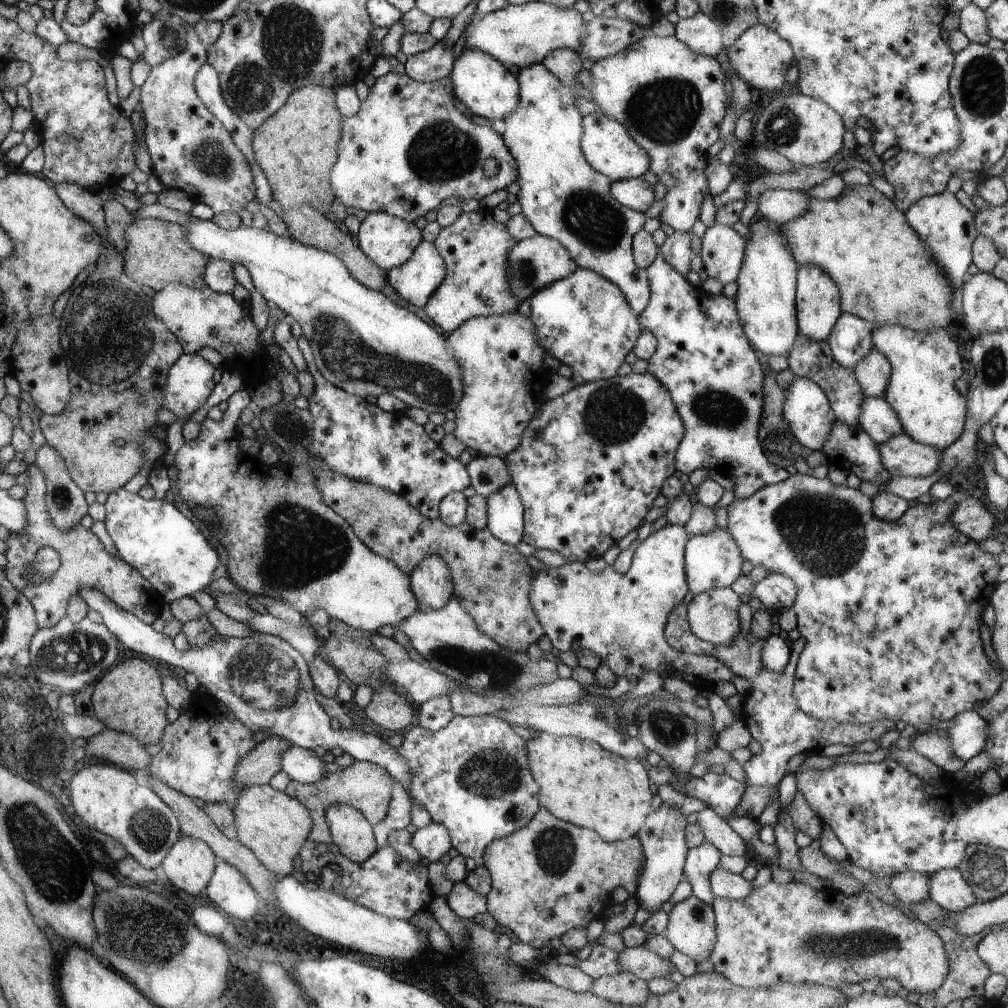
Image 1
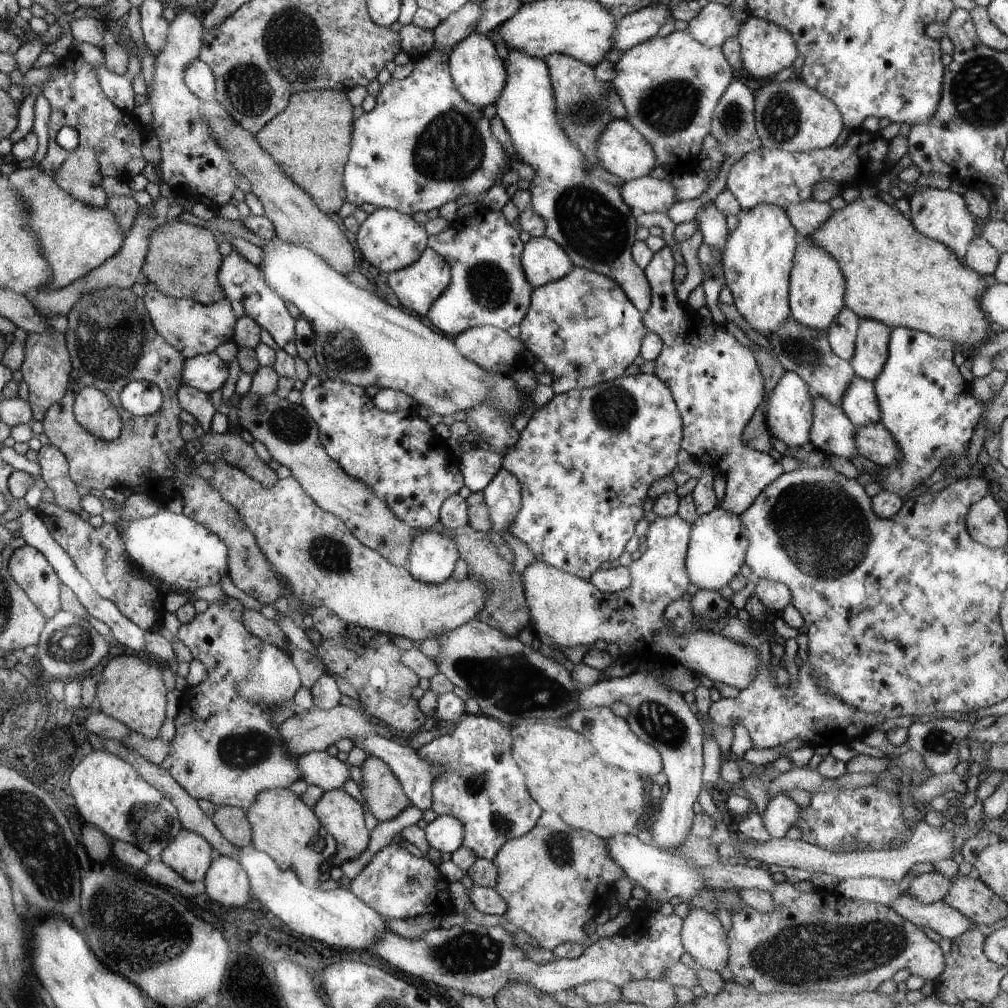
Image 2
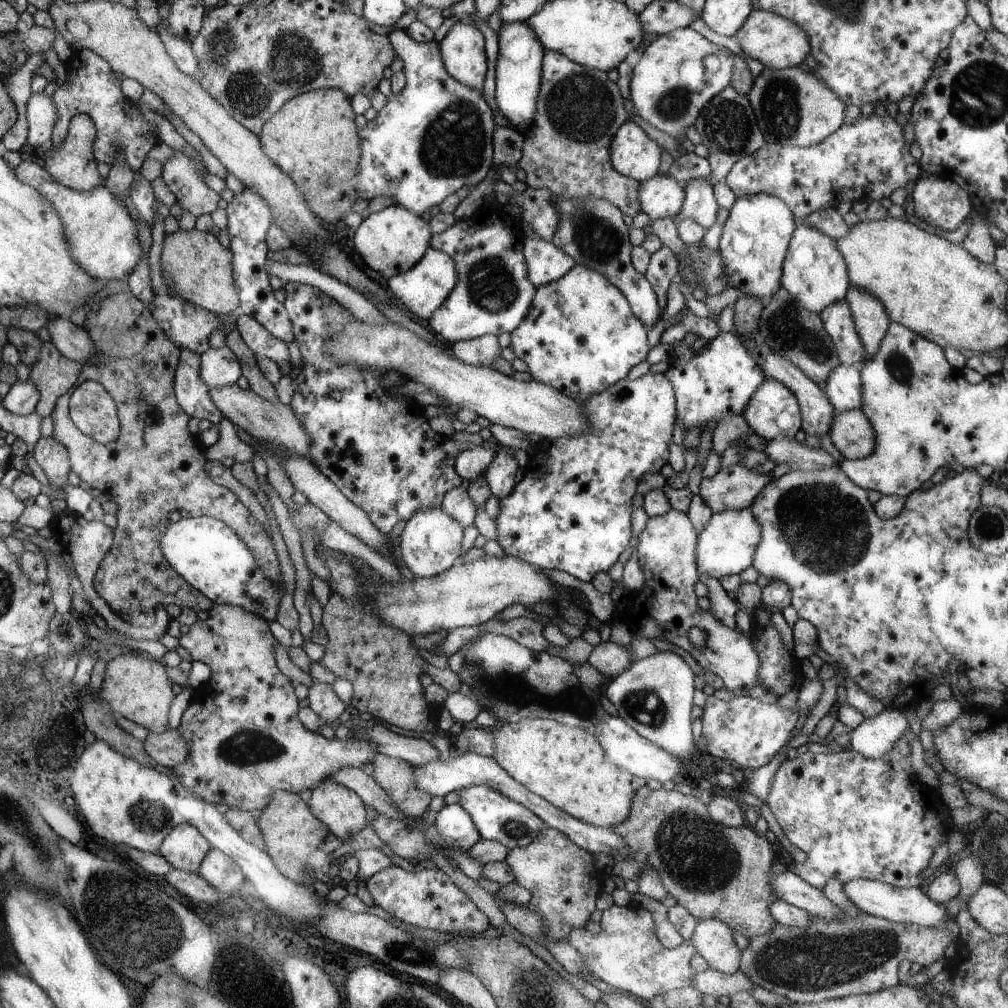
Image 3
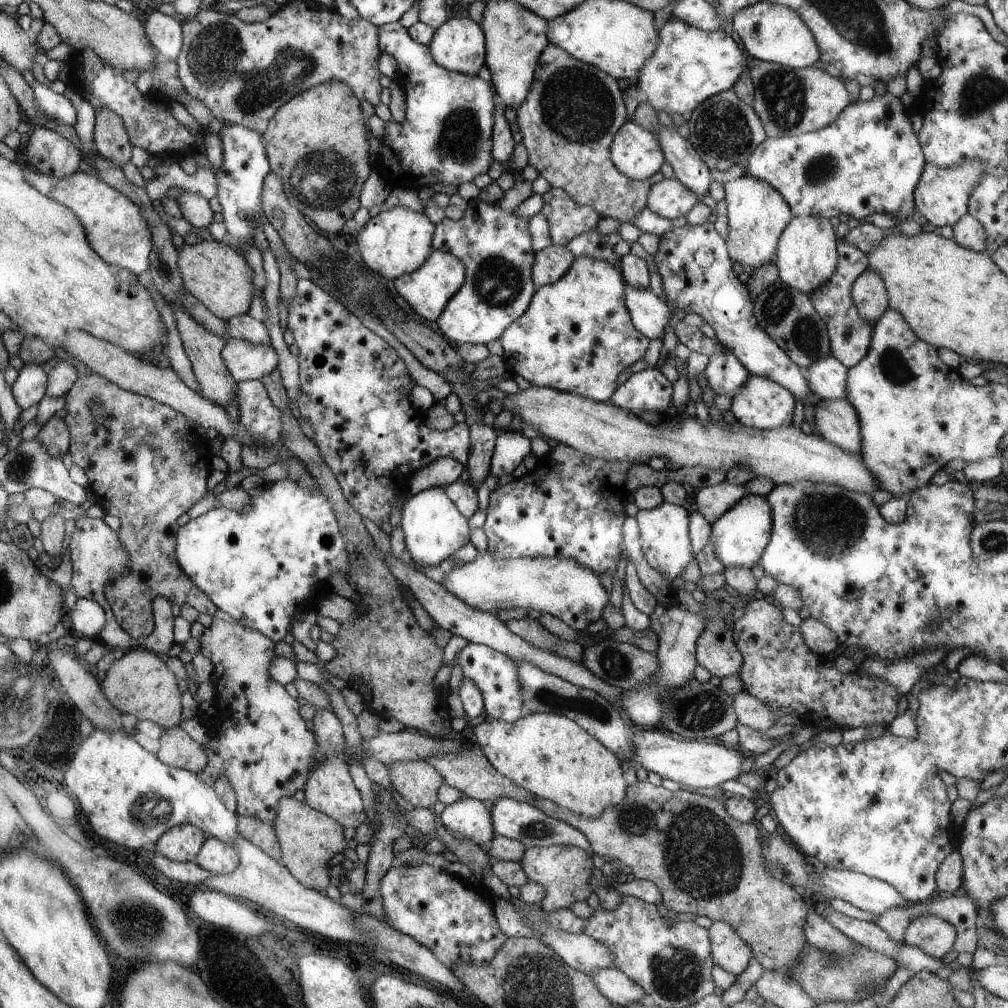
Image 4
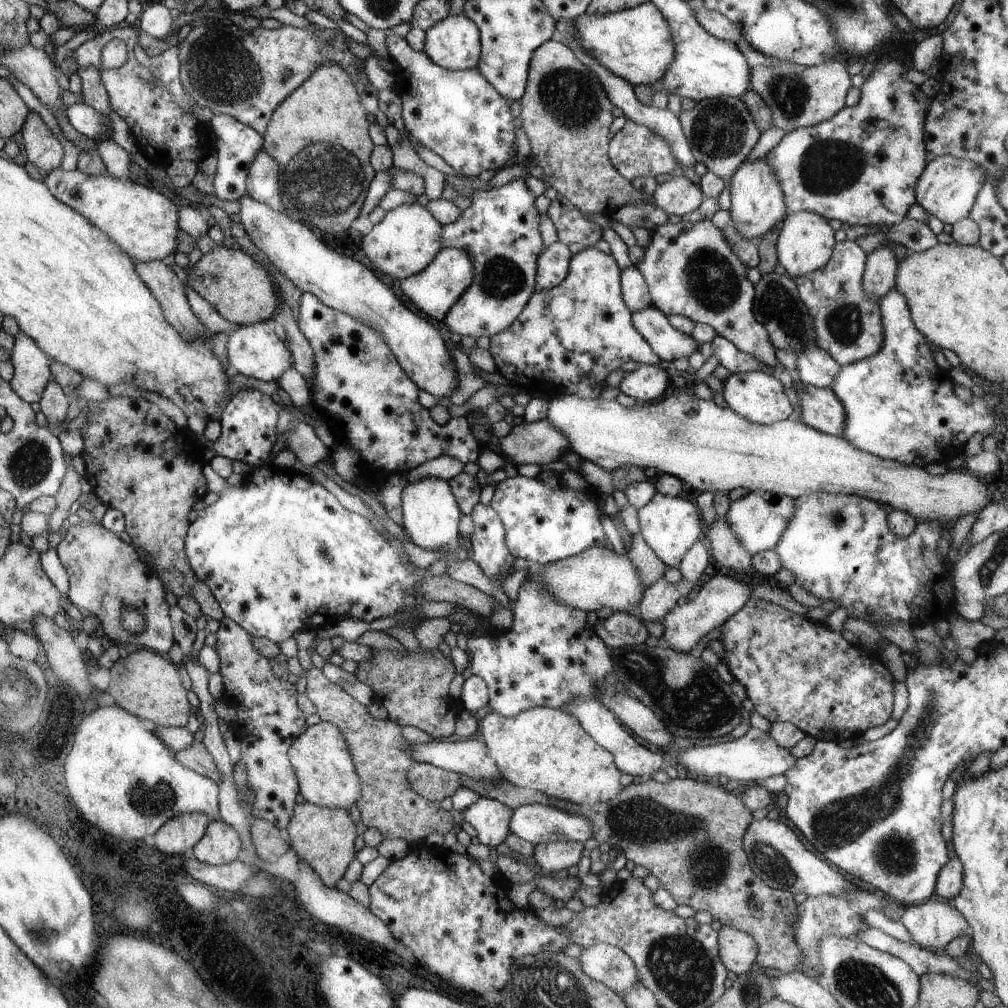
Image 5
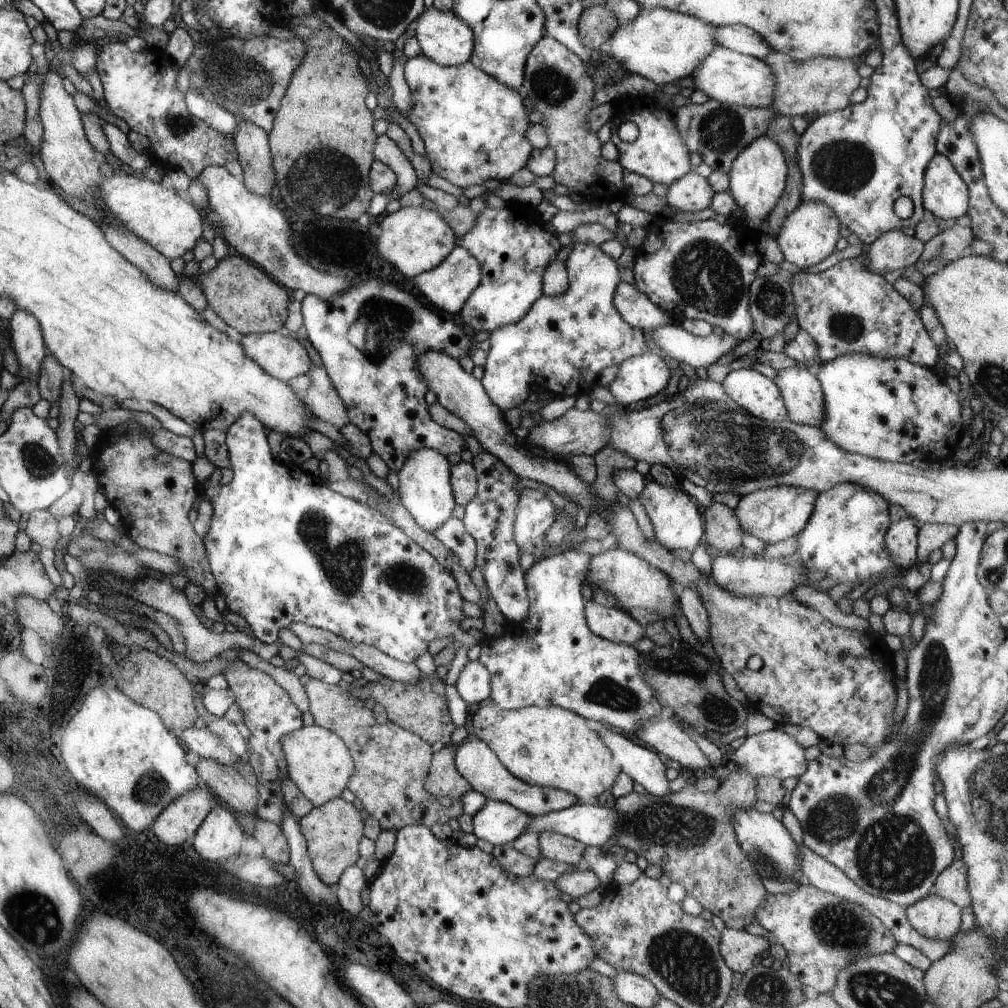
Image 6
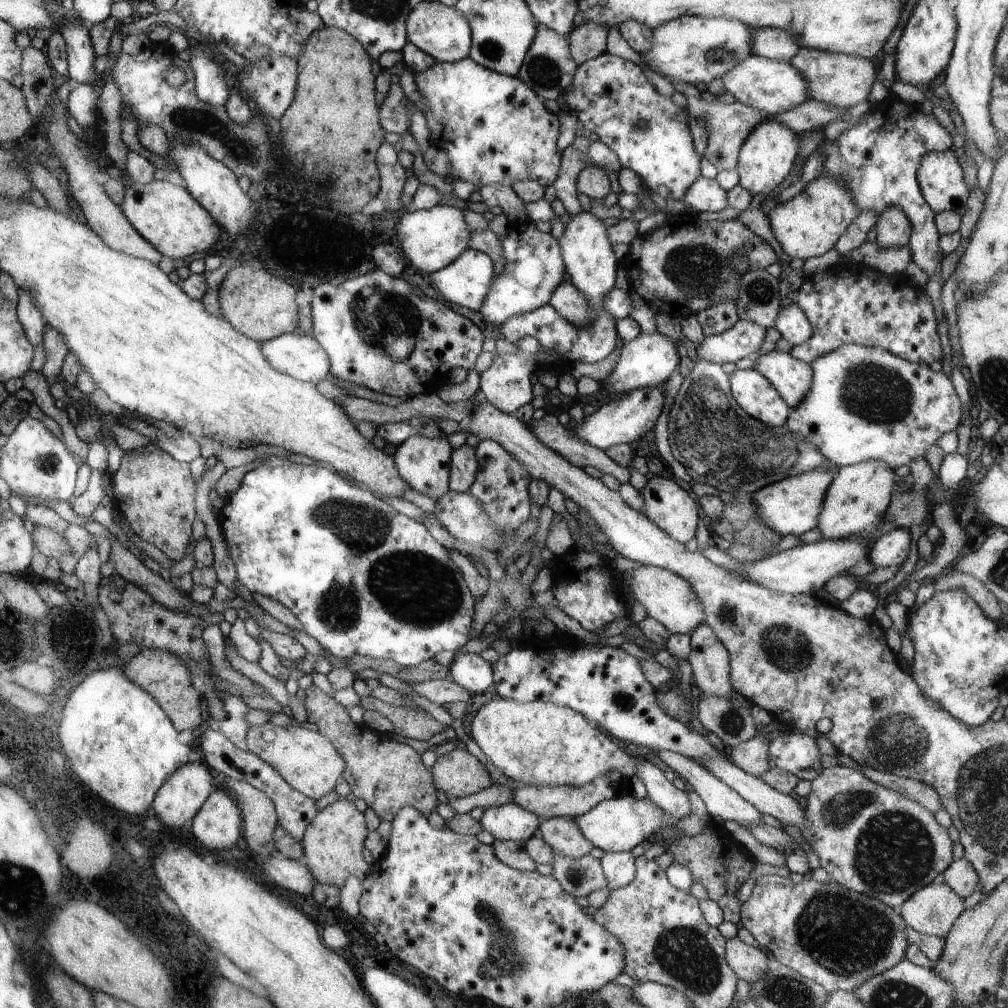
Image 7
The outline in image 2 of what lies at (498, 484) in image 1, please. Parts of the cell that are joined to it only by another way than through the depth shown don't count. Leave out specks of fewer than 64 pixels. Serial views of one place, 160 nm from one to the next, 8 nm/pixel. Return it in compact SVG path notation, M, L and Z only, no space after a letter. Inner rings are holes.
M474 444L471 450L459 456L462 476L466 480L466 488L472 493L483 492L486 486L500 472L503 455L483 445Z

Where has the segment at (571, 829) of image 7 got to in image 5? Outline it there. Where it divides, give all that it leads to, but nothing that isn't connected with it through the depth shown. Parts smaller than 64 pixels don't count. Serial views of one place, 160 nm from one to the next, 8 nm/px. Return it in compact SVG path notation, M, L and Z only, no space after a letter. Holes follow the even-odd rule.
M580 841L538 843L532 861L544 874L556 874L560 870L577 865L585 854L587 851Z

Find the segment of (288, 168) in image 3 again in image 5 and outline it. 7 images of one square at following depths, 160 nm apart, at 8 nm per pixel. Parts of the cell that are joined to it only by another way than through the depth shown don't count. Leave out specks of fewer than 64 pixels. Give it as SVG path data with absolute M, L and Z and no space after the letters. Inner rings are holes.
M326 63L317 66L313 74L273 112L272 122L263 134L263 148L279 164L279 189L289 217L328 234L348 230L358 218L366 190L374 178L370 157L375 144L368 136L371 124L368 124L364 107L354 76L339 64Z

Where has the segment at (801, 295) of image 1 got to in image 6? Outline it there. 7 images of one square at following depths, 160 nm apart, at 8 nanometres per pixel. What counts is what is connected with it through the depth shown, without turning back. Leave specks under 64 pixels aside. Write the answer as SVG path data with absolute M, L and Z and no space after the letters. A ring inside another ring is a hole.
M802 201L783 221L775 240L780 246L785 260L796 266L810 266L824 260L834 252L839 239L841 220L822 201Z

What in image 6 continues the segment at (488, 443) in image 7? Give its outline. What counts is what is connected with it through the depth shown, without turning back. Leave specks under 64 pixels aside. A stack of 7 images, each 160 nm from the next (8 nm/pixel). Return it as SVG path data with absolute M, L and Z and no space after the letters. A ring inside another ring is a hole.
M488 451L473 456L477 472L477 491L474 498L465 504L462 518L466 532L476 540L476 564L483 572L485 584L490 589L500 612L508 622L521 623L529 617L529 596L525 585L525 572L519 563L519 546L515 541L515 514L521 490L518 476Z

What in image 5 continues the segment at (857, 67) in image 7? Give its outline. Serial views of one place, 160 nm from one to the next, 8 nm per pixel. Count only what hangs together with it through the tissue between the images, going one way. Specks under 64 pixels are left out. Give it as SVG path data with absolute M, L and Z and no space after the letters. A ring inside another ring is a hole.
M742 36L737 45L750 65L751 88L757 92L772 111L773 124L793 131L811 127L828 120L845 107L846 93L852 86L848 61L836 59L821 65L804 66L766 56L752 48Z

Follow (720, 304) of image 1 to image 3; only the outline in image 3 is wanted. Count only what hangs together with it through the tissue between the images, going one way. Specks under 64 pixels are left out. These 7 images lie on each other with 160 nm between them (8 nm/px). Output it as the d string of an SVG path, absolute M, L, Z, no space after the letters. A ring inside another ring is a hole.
M663 246L661 249L658 249L654 254L650 255L649 265L644 276L646 277L646 280L648 280L650 286L652 286L654 292L656 293L661 308L661 316L659 317L659 320L662 318L663 311L666 306L666 298L668 298L668 287L672 282L678 280L678 265L679 262L677 260L675 252L672 252L672 250L670 250L668 247ZM724 331L708 341L703 354L694 354L685 366L670 362L670 368L664 374L674 387L677 418L687 426L686 432L692 426L699 426L702 432L706 423L712 420L717 425L727 412L741 414L750 397L766 380L762 369L740 338L734 332ZM740 464L732 465L720 469L711 478L704 477L698 495L713 514L745 509L751 506L772 478L771 472L761 475Z

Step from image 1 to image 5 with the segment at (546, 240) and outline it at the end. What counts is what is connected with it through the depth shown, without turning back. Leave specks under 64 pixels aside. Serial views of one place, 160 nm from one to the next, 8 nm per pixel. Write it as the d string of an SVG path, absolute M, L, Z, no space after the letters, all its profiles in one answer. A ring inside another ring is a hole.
M562 241L549 244L537 260L536 290L550 290L558 286L568 274L571 256L568 245Z

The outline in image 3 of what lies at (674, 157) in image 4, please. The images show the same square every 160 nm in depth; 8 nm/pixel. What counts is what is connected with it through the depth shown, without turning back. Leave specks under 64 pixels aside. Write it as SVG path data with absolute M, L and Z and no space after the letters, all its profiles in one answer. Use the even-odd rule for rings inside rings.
M692 179L683 185L686 196L683 200L683 207L676 216L675 221L678 223L681 218L693 218L700 223L705 229L710 228L716 220L716 212L720 207L716 200L713 185L708 179Z

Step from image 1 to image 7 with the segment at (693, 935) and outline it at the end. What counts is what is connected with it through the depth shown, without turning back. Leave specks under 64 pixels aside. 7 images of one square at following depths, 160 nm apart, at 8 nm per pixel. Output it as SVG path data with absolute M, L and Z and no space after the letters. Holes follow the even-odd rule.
M737 936L727 940L725 959L736 976L750 985L764 978L771 967L760 946L748 945Z

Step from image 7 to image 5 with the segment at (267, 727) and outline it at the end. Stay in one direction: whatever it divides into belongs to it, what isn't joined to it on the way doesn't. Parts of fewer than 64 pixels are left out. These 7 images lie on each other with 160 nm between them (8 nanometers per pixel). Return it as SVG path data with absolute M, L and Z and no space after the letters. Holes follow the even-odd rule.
M320 721L316 725L309 726L297 739L293 740L293 744L289 748L289 757L294 770L297 772L300 792L308 803L321 807L338 807L343 809L350 808L354 802L357 804L360 796L360 777L354 770L347 742L336 725Z

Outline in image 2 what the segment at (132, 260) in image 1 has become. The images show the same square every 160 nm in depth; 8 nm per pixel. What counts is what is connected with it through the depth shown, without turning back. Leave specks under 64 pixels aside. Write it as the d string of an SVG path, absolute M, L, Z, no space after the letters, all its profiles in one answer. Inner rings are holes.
M183 218L168 222L150 232L150 245L141 272L148 283L165 296L192 298L204 306L220 302L227 296L218 280L218 268L223 260L219 243L200 222Z

